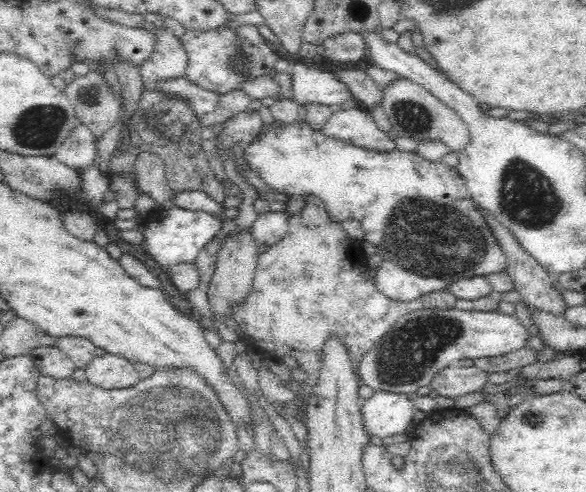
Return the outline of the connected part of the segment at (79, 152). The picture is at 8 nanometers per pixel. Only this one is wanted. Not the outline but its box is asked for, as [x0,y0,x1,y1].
[55,123,97,172]

